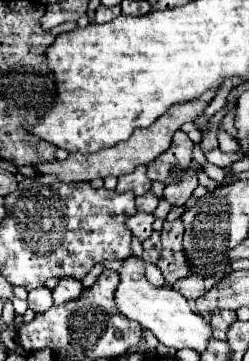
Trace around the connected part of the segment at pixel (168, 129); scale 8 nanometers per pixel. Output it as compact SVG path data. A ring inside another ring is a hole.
M205 93L199 101L191 101L191 103L185 103L185 105L173 105L173 109L169 109L165 115L161 115L151 127L145 127L145 129L135 129L131 133L131 139L127 141L121 141L109 149L101 149L97 153L89 153L89 155L83 155L83 153L71 153L65 161L51 161L51 163L37 163L33 165L37 173L43 173L43 175L55 175L59 177L61 181L93 181L97 177L109 177L109 175L115 175L115 177L121 177L125 173L131 173L137 165L147 165L151 163L155 157L159 157L163 151L169 149L171 145L171 139L173 139L173 133L187 121L193 121L197 115L203 113L203 109L209 105L209 101L215 97L215 93Z

